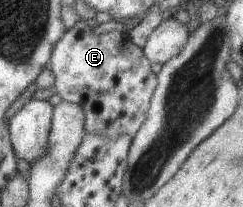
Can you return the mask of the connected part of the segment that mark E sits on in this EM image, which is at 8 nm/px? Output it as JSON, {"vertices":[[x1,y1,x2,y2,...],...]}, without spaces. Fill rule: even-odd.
{"vertices":[[82,18,68,30,64,39,59,41,52,60,52,71,57,77,56,88,64,102,83,105,87,111,88,133,119,136,128,134,134,137,147,120,147,111,154,92,158,90,158,75,151,70,152,63,146,57,144,49,137,47,126,34,110,32,103,35,95,33,89,21]]}

